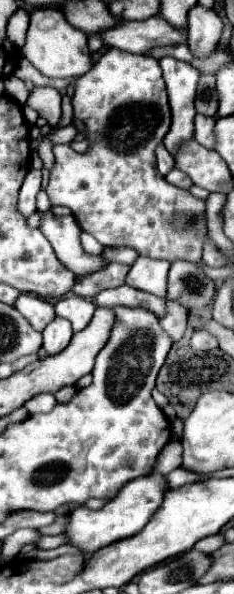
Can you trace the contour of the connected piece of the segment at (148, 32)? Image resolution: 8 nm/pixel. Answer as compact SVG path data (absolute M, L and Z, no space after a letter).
M153 16L141 22L119 22L113 28L101 30L99 36L103 38L105 46L133 54L145 54L153 46L177 44L187 40L185 30L175 30L161 16Z

